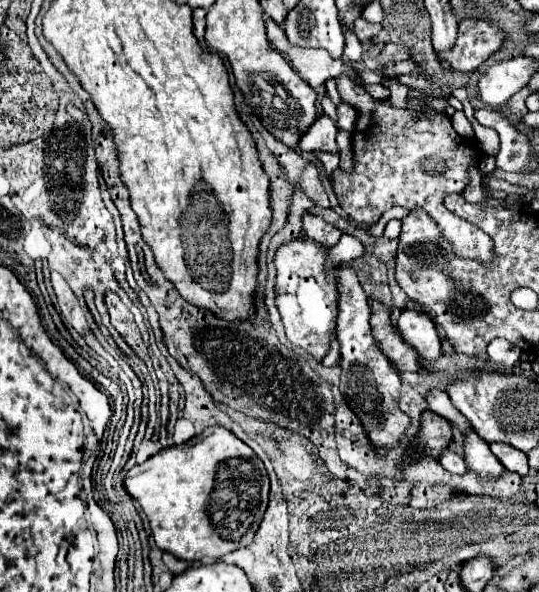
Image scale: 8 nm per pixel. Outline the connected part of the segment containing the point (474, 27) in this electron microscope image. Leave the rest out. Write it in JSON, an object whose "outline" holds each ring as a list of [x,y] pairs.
{"outline":[[[469,16],[459,20],[457,42],[453,44],[453,50],[435,52],[435,56],[439,62],[447,60],[453,66],[453,70],[473,72],[495,52],[499,52],[505,40],[507,32],[501,30],[497,24],[485,18]]]}

